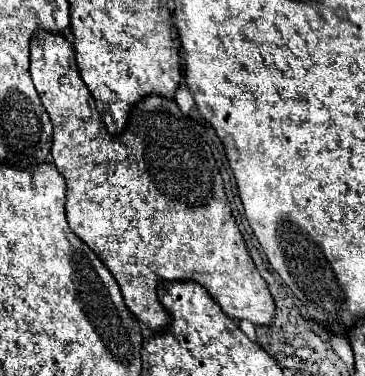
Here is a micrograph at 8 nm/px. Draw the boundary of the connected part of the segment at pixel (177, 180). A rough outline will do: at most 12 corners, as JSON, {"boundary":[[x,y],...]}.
{"boundary":[[72,44],[30,74],[54,126],[66,220],[128,310],[170,322],[162,280],[232,320],[274,300],[216,160],[172,98],[108,134]]}

